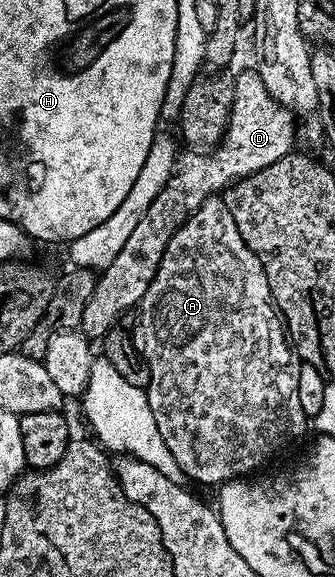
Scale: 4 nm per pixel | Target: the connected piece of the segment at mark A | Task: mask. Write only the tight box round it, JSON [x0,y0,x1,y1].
[139,197,307,485]

